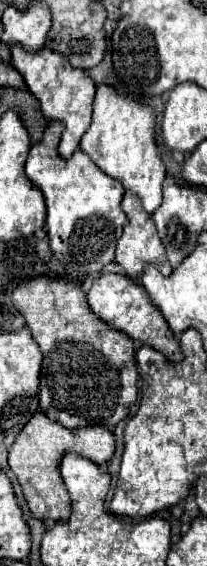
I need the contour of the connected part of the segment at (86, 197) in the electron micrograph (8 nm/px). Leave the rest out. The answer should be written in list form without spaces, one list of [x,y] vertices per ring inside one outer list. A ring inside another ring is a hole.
[[[52,120],[48,124],[44,138],[28,154],[26,176],[44,192],[48,208],[46,230],[52,252],[74,276],[94,276],[112,262],[118,236],[122,236],[126,222],[120,206],[124,188],[112,176],[106,176],[82,150],[76,150],[70,158],[60,158],[58,140],[62,130],[62,122]]]

